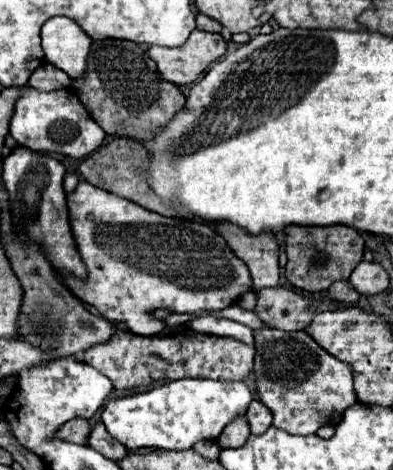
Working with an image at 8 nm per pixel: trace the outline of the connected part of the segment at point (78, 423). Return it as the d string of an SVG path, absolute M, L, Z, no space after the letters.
M71 419L67 421L61 429L59 429L59 437L65 439L65 441L71 441L71 443L87 443L89 439L89 433L91 433L91 425L87 419Z

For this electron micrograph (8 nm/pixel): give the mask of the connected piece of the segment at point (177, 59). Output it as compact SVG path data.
M195 29L181 47L149 47L149 55L157 63L161 75L175 85L193 85L211 63L227 53L227 41L219 33Z

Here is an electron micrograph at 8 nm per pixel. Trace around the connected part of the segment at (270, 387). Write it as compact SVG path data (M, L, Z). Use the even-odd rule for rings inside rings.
M255 329L255 389L273 413L273 425L289 435L311 435L323 425L337 425L343 411L357 403L351 369L321 349L305 331L285 333Z

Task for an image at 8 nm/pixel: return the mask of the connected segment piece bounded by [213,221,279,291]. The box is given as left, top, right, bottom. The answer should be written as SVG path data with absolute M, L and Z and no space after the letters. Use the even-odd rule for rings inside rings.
M227 221L213 225L233 253L249 267L255 291L275 287L279 283L279 243L271 231L249 235L245 229Z

